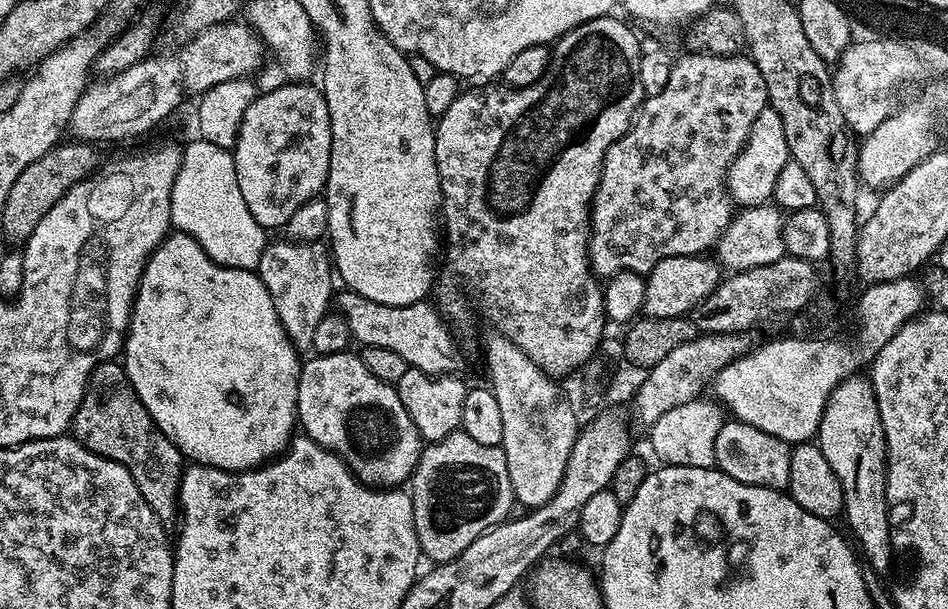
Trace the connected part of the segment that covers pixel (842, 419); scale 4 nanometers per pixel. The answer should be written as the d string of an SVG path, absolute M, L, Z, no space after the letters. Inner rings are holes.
M853 374L832 391L818 433L818 443L826 462L830 462L838 482L842 482L844 495L843 519L848 519L848 526L856 535L855 543L860 543L859 551L864 551L863 559L884 576L892 564L892 544L894 533L888 517L886 502L886 430L882 430L882 414L878 414L878 398L874 386L867 375Z

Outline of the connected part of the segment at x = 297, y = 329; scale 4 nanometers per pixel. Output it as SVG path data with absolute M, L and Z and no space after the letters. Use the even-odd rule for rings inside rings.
M287 238L279 239L273 244L272 241L265 243L258 275L266 290L270 290L270 298L274 298L274 310L278 310L278 318L290 342L297 350L308 350L314 342L318 322L330 312L328 303L334 300L334 265L329 249L323 243L298 244Z

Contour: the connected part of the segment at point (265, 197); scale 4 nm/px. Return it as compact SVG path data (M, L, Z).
M283 82L277 88L272 88L269 92L261 91L250 102L246 109L246 114L242 117L240 129L237 132L235 147L231 149L234 158L234 170L238 174L238 187L242 189L242 198L246 201L246 206L250 206L250 214L261 224L265 230L283 229L284 223L302 206L307 200L315 200L323 193L324 183L330 170L330 146L332 145L332 127L330 126L330 110L326 106L326 98L319 87L315 88L312 82Z

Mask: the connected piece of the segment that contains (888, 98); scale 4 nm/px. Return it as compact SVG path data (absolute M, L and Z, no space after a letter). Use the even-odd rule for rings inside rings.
M903 39L859 40L849 44L840 55L832 72L832 85L849 129L863 138L878 130L878 126L882 126L882 122L886 122L886 118L901 107L900 91L907 80L919 78L922 60L913 57L910 46Z

